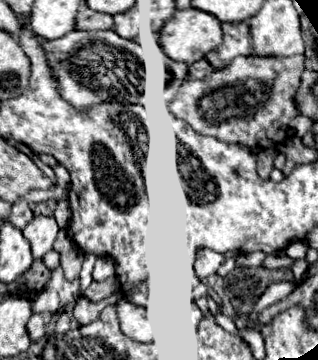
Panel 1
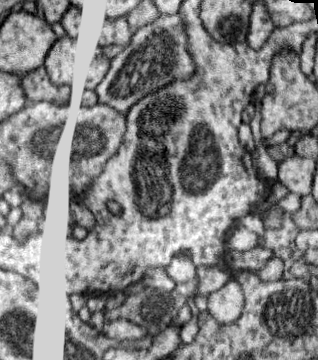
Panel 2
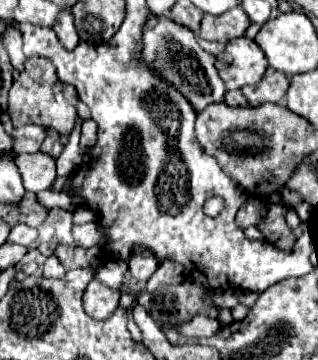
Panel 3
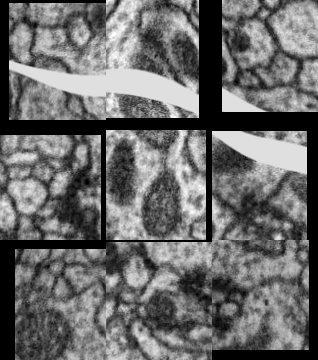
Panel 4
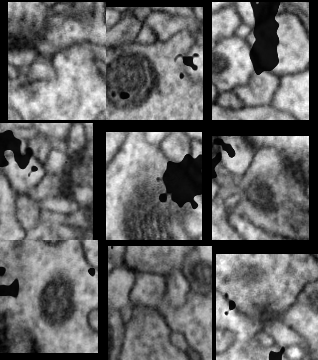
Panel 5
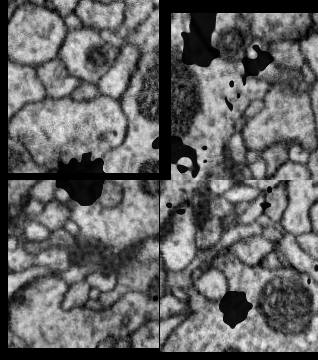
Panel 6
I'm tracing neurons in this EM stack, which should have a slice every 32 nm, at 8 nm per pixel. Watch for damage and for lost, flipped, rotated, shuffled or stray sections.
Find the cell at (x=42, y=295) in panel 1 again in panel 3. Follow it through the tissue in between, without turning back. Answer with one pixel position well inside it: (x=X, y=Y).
(x=21, y=234)

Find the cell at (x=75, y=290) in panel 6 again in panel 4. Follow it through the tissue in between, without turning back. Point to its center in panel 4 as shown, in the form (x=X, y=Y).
(x=230, y=309)

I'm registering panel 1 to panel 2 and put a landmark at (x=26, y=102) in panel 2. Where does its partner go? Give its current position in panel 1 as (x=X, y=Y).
(x=251, y=49)

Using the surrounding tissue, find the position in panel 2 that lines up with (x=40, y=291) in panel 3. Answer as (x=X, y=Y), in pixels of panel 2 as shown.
(x=284, y=293)

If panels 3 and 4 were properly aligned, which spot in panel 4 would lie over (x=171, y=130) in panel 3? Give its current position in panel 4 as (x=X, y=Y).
(x=163, y=144)

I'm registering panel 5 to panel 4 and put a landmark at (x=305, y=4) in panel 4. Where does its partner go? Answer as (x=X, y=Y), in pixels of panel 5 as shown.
(x=286, y=18)

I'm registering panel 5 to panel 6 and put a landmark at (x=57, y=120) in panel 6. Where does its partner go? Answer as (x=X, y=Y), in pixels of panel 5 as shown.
(x=270, y=261)

